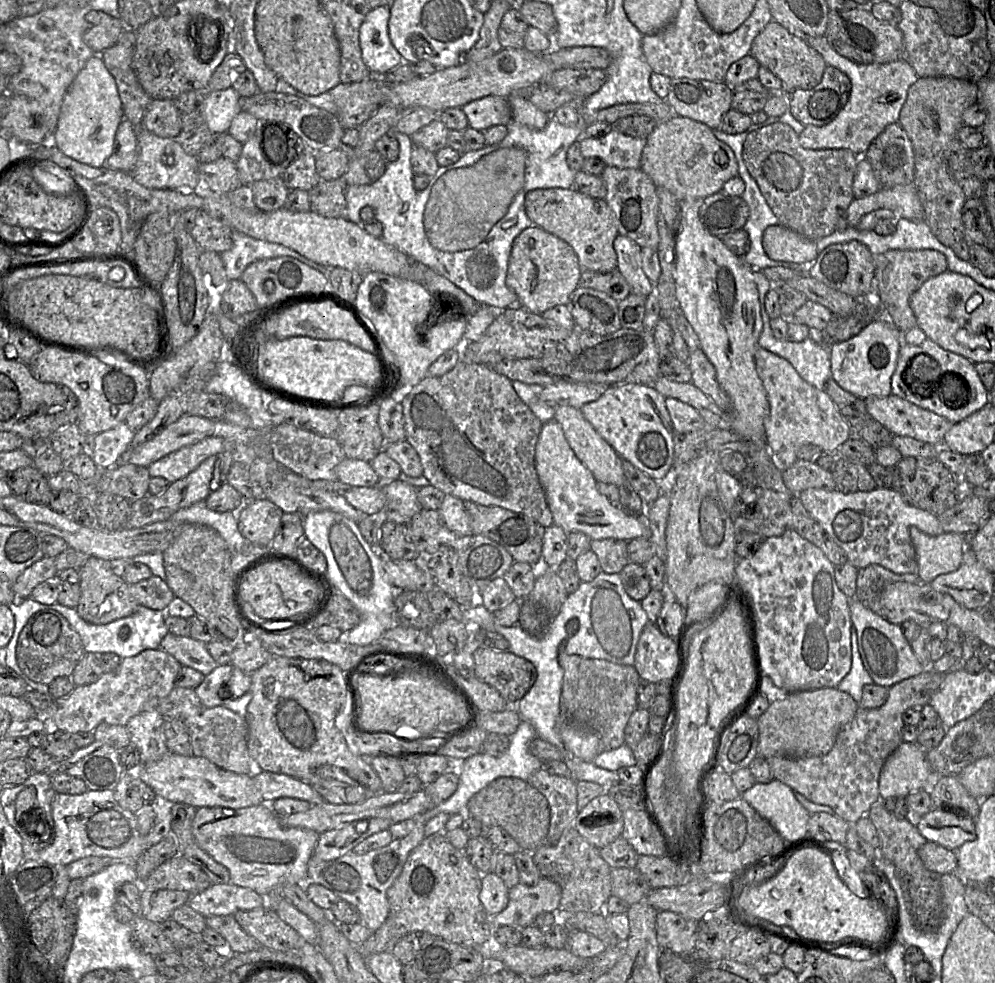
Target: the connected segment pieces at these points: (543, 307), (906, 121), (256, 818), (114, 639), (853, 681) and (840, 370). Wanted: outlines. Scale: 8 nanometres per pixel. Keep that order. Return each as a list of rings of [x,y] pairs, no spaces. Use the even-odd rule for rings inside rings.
[[[533,225],[514,240],[508,263],[506,285],[519,299],[519,305],[527,311],[541,315],[558,305],[567,305],[571,294],[579,287],[582,268],[574,249],[557,236]]]
[[[919,77],[908,90],[898,121],[910,138],[916,157],[942,157],[944,148],[964,125],[963,112],[977,100],[975,82],[954,77]]]
[[[269,804],[229,809],[197,808],[192,822],[192,833],[198,847],[209,854],[216,862],[225,866],[230,874],[230,883],[251,889],[266,896],[275,887],[286,884],[304,884],[307,881],[307,865],[313,855],[320,834],[306,828],[283,826]]]
[[[30,597],[9,605],[14,618],[13,636],[19,636],[15,647],[13,670],[32,682],[49,685],[57,677],[70,677],[83,653],[117,654],[121,660],[146,649],[158,649],[169,632],[165,625],[166,611],[138,605],[135,612],[108,624],[91,624],[83,620],[76,608],[57,602],[41,604]]]
[[[855,627],[851,628],[852,658],[849,673],[839,682],[837,689],[849,694],[857,703],[862,698],[862,690],[865,685],[873,683],[870,675],[865,670],[858,650],[858,637]]]
[[[876,319],[848,340],[830,343],[831,376],[844,390],[866,399],[891,392],[891,377],[897,365],[903,334],[888,319]]]

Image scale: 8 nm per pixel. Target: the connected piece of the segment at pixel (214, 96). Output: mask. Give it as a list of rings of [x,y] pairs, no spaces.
[[[232,87],[204,93],[204,123],[212,133],[226,134],[240,111],[240,96]]]

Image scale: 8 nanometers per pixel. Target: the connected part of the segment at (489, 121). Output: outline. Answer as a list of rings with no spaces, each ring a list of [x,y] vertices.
[[[486,96],[462,108],[467,116],[469,127],[485,131],[496,125],[509,125],[512,122],[512,112],[508,99],[500,96]]]

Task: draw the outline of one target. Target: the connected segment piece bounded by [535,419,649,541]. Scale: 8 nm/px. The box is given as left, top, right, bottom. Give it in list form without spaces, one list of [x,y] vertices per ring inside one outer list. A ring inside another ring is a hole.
[[[554,419],[542,425],[535,450],[535,467],[554,524],[567,533],[583,532],[592,540],[614,538],[629,541],[641,537],[649,539],[649,528],[642,516],[626,513],[599,492],[594,476],[576,457],[560,424]]]

